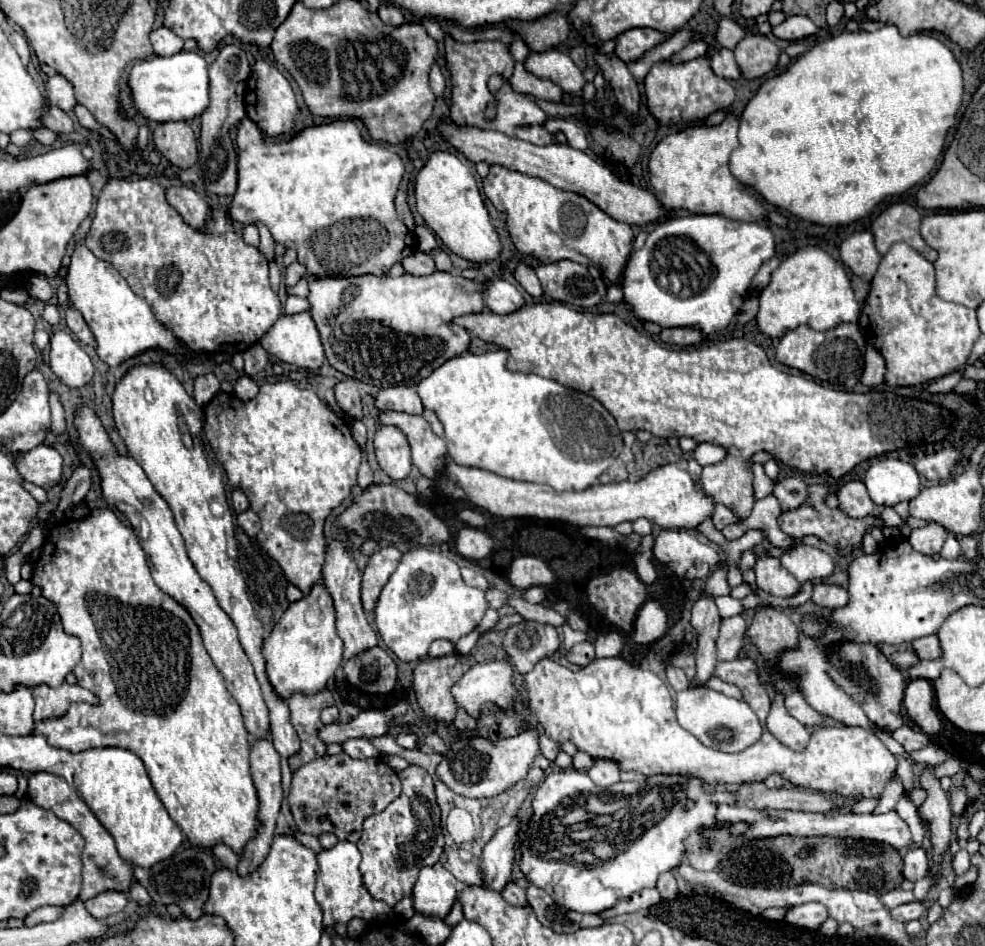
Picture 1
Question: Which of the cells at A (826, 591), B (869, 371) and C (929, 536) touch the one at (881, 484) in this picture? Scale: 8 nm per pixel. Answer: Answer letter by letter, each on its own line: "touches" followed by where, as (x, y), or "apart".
A: apart
B: apart
C: apart

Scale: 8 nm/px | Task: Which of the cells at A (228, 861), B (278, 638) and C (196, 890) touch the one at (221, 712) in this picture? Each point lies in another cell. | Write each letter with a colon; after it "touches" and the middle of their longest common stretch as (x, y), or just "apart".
A: touches (228, 847)
B: apart
C: touches (202, 847)

